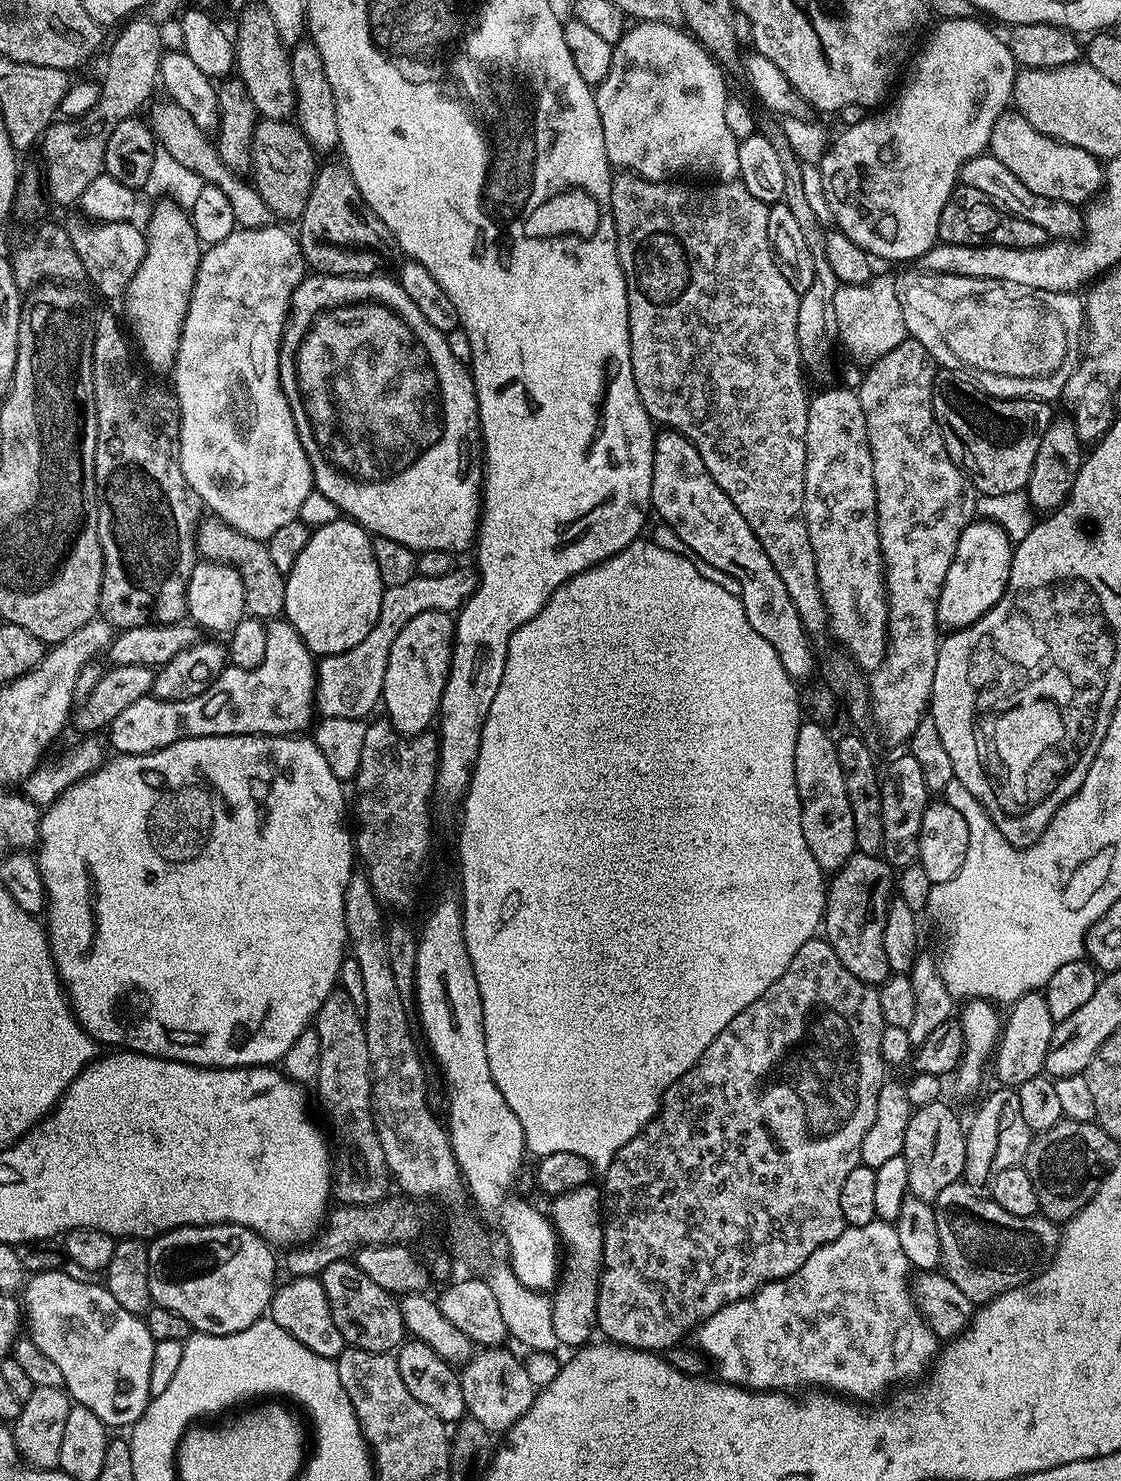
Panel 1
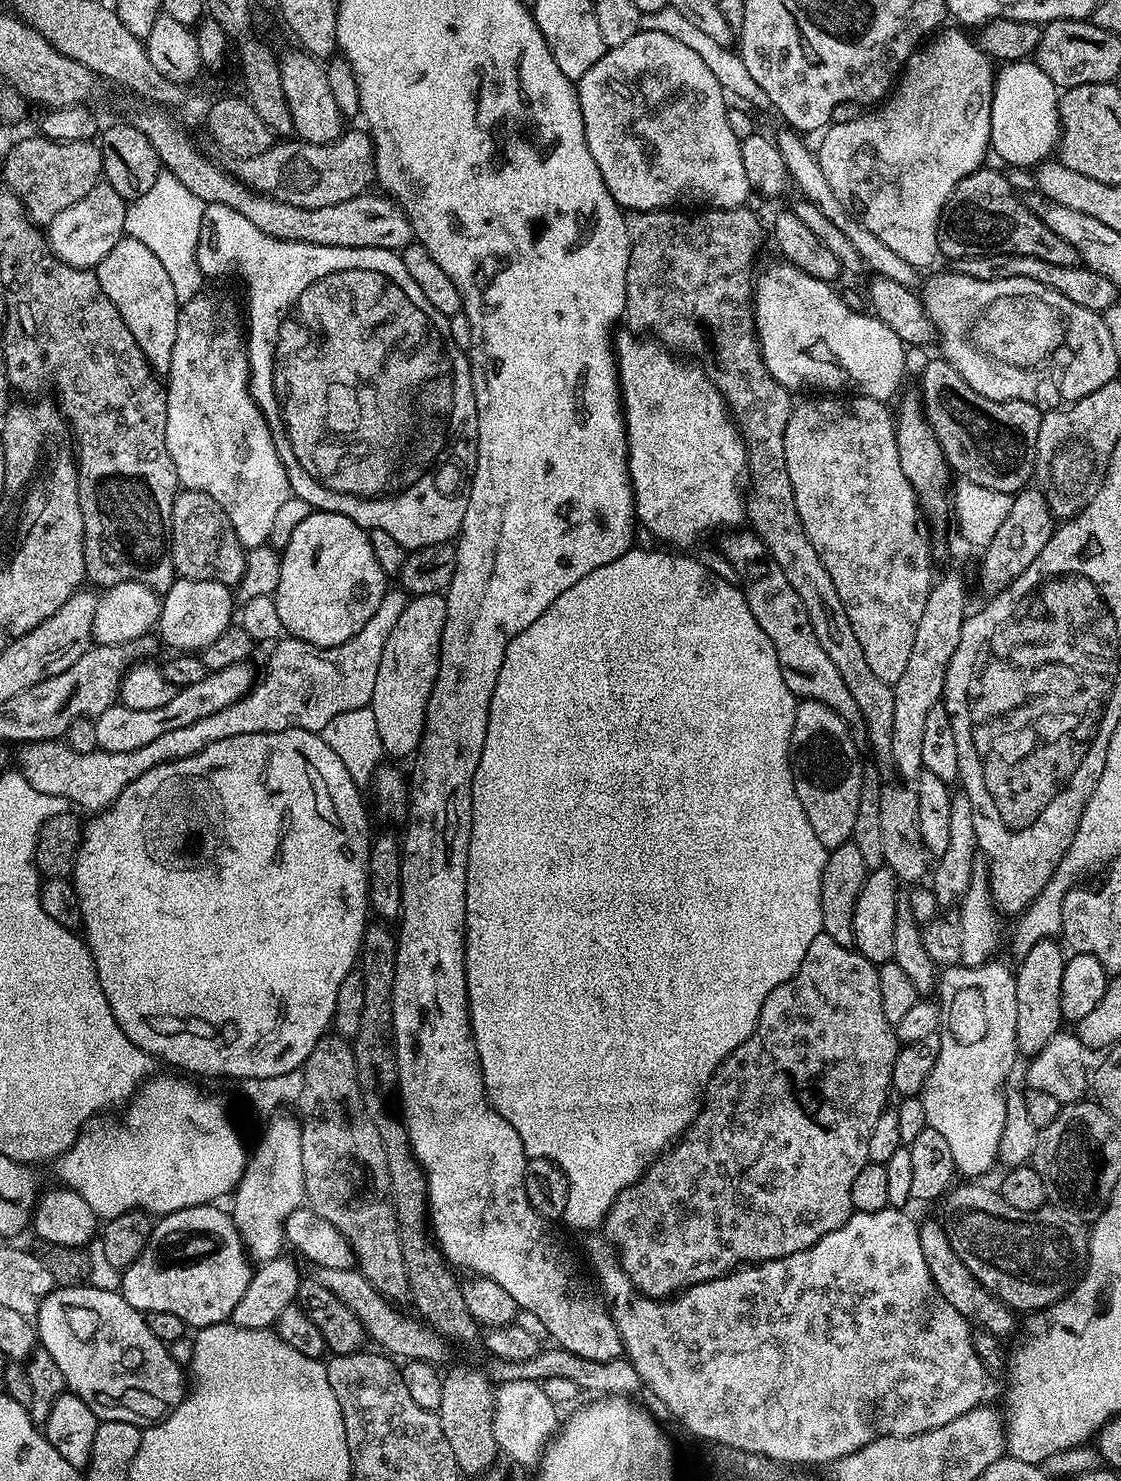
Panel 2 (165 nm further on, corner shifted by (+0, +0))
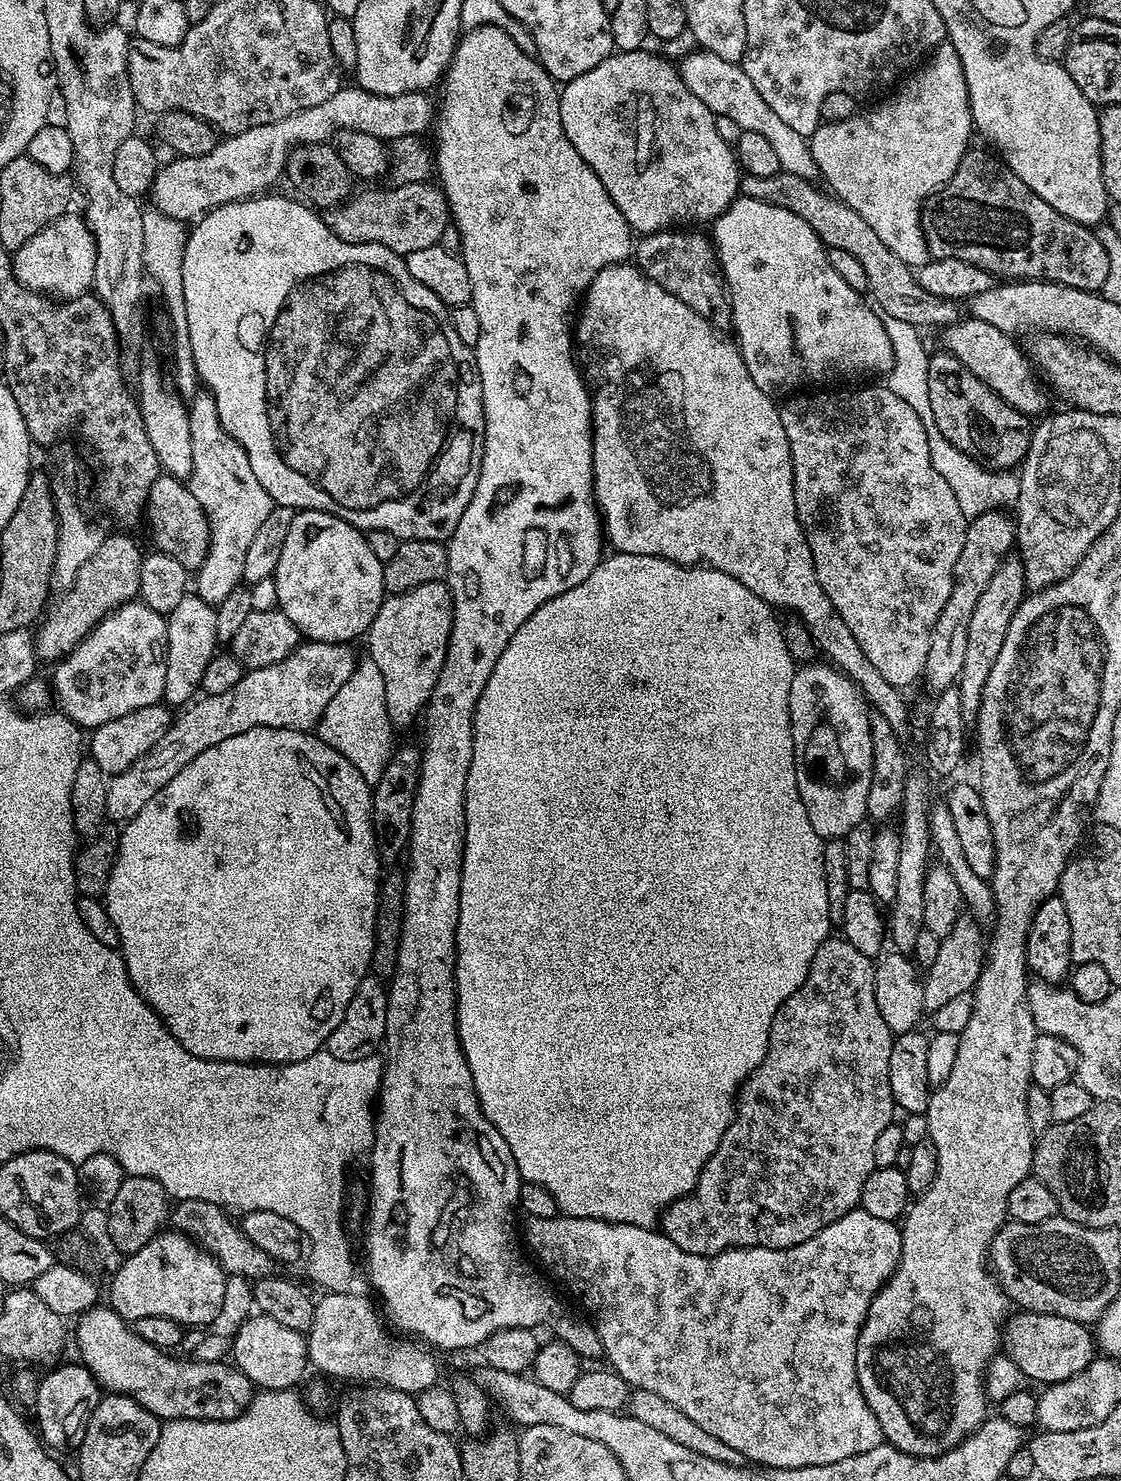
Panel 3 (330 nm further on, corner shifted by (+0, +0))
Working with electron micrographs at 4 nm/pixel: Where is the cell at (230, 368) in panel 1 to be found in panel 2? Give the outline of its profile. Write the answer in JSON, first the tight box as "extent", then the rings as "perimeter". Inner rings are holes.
{"extent":[166,294,290,550],"perimeter":[[[201,294],[180,305],[172,370],[166,376],[166,450],[174,462],[177,481],[189,492],[210,494],[230,518],[240,545],[249,550],[268,544],[274,518],[282,502],[288,500],[290,489],[268,423],[248,388],[248,346],[241,324],[241,309],[239,312],[235,302],[224,296]]]}

